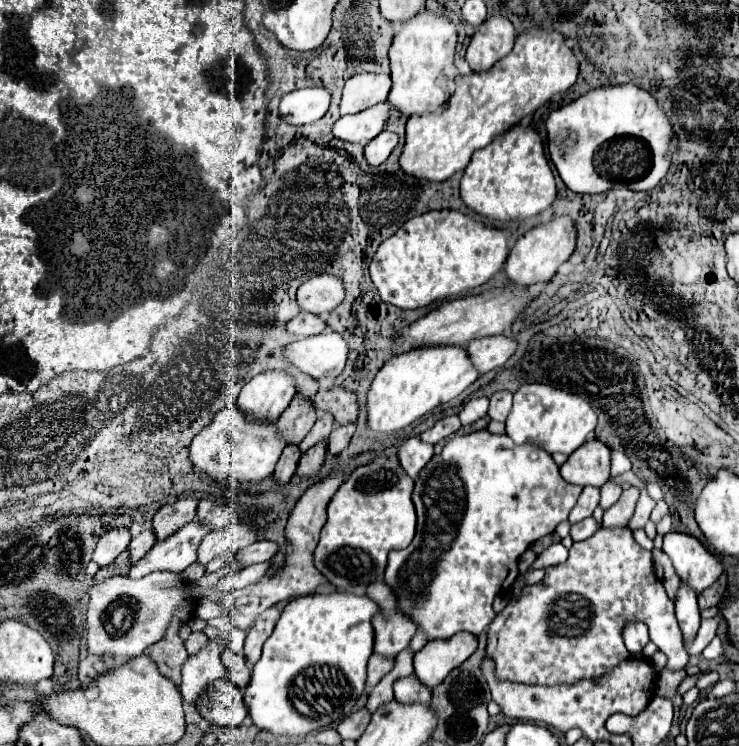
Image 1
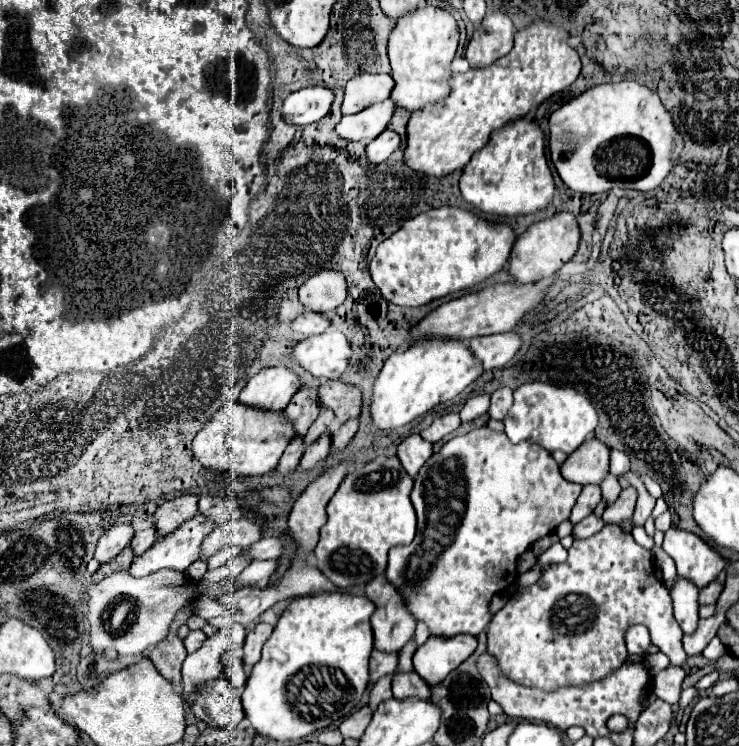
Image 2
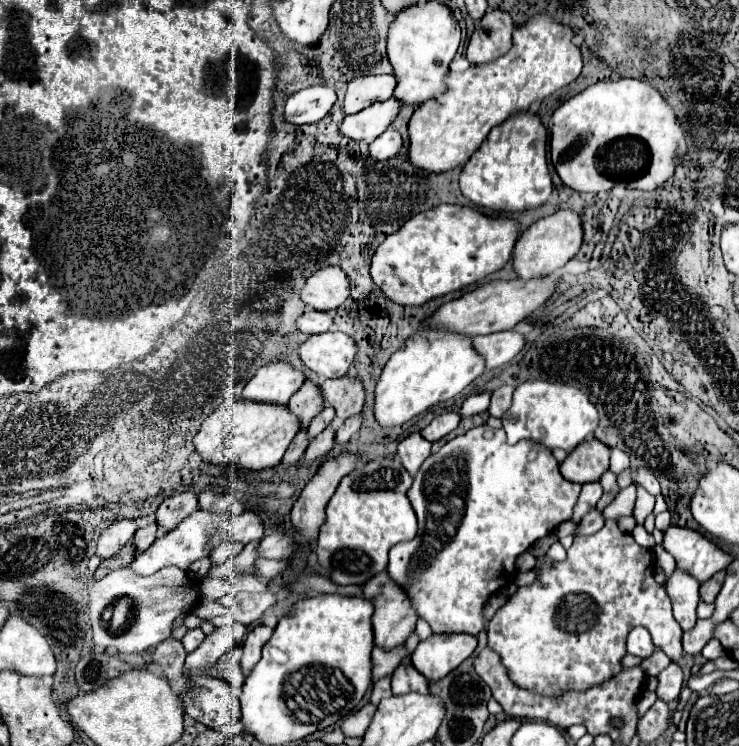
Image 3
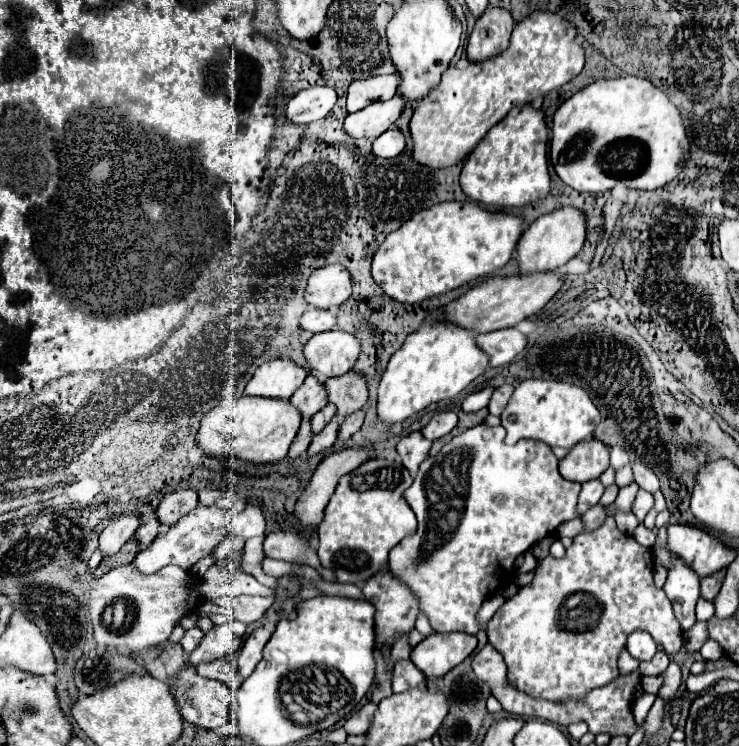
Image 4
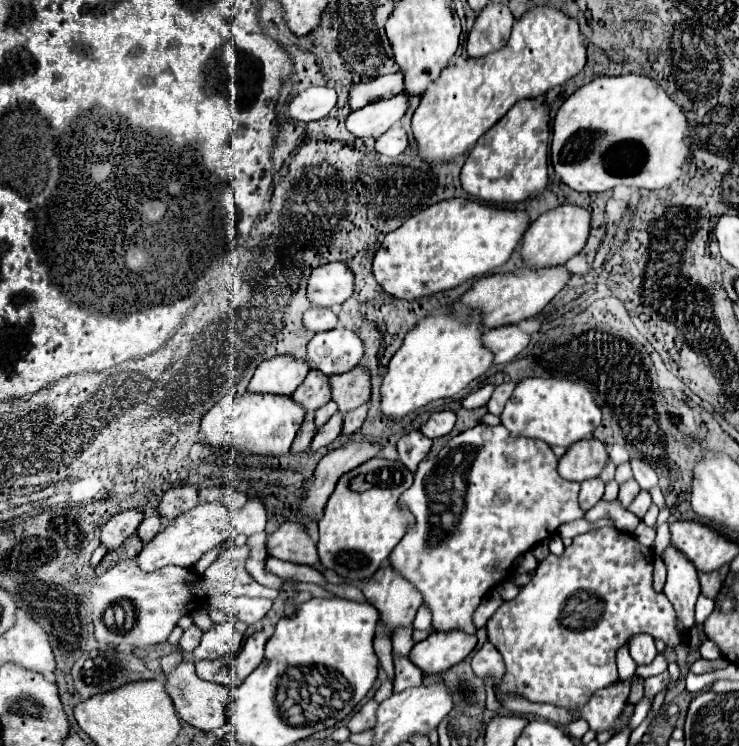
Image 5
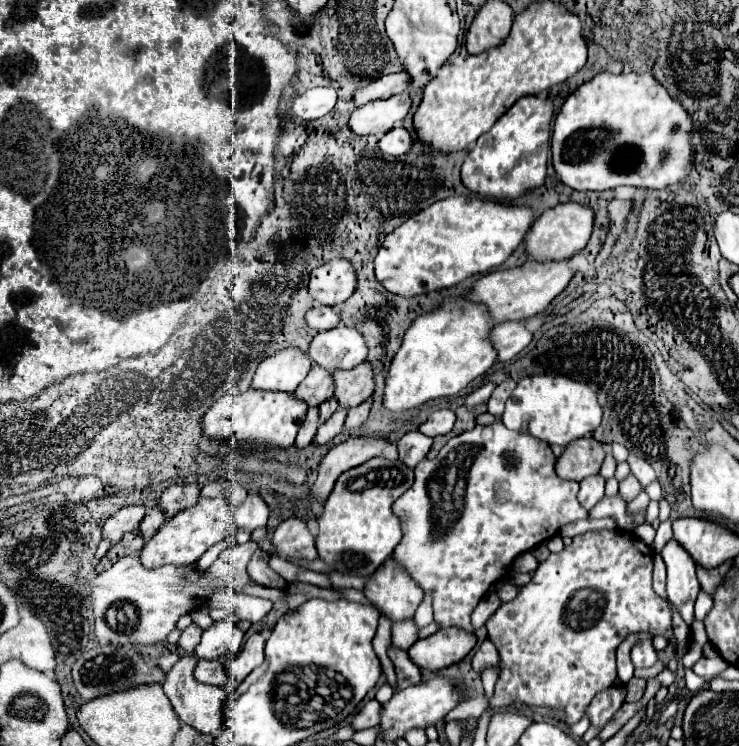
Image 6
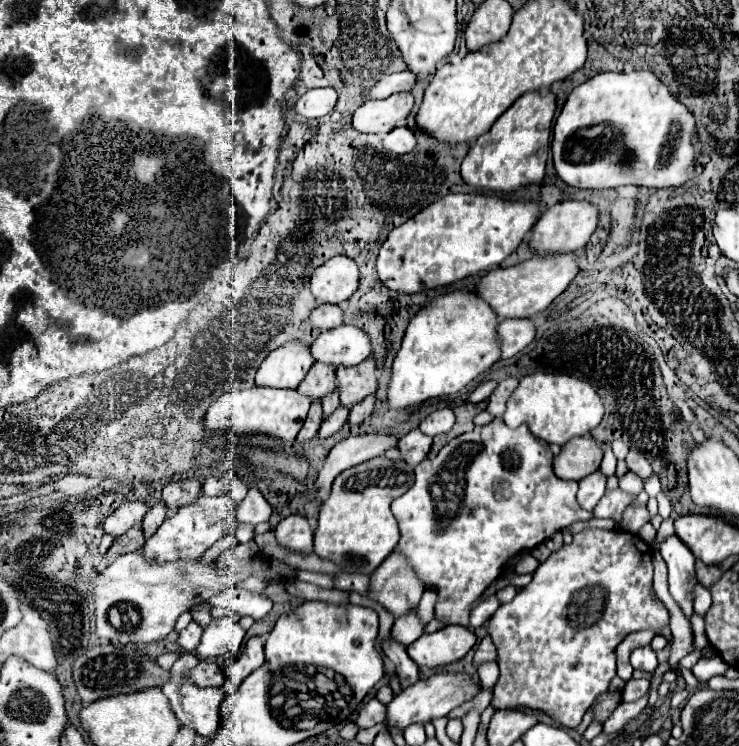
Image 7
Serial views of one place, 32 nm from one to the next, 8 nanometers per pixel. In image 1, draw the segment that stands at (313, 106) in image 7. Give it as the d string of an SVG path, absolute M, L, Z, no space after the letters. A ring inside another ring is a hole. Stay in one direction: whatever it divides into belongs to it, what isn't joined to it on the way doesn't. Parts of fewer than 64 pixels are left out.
M324 88L294 90L280 100L280 118L290 124L308 124L320 120L330 106L330 96Z

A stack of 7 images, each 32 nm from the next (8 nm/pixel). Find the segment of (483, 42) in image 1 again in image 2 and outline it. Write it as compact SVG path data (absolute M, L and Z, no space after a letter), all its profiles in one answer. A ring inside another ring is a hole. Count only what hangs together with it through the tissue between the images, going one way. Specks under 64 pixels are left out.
M502 12L488 14L470 38L466 60L470 68L486 68L498 58L506 56L514 46L514 24Z

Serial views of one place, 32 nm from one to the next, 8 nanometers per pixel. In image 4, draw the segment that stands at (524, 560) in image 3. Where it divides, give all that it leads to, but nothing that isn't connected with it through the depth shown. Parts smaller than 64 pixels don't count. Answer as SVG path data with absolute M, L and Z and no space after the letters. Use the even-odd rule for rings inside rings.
M524 552L516 558L516 572L532 572L536 566L538 566L538 560L530 552Z

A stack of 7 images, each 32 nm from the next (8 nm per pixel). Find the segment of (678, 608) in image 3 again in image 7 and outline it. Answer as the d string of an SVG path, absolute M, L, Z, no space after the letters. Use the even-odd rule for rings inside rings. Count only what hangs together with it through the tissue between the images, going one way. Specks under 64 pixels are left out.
M670 536L660 546L660 554L668 564L668 590L676 604L682 608L684 616L690 620L694 614L694 588L696 588L696 574L694 574L694 556L688 552L686 544L682 544L676 536Z

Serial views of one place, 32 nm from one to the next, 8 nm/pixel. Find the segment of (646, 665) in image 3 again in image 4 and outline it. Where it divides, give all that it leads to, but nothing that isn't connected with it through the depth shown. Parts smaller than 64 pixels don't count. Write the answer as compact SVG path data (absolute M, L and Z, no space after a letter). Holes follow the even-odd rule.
M657 651L653 659L647 662L641 662L639 671L643 677L658 676L668 667L670 660L664 651Z

